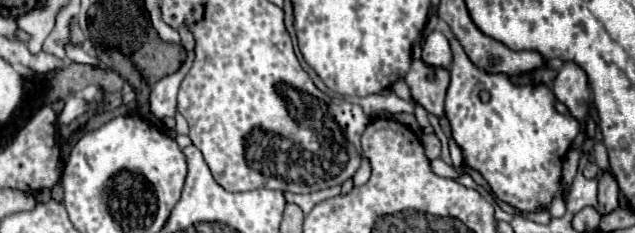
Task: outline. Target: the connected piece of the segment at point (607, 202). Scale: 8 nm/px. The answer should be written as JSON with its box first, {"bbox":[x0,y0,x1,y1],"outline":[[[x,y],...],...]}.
{"bbox":[598,171,618,213],"outline":[[[608,171],[598,179],[598,207],[600,213],[610,213],[618,207],[618,183],[616,177]]]}

